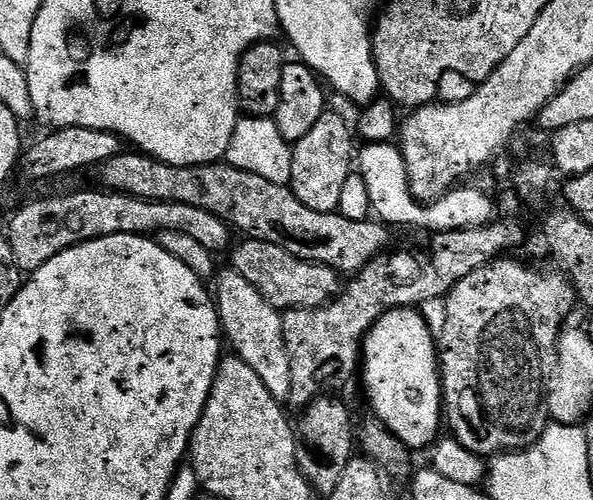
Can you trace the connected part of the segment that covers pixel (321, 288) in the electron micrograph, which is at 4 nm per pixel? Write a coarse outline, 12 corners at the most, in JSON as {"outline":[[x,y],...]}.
{"outline":[[246,238],[231,251],[282,312],[326,307],[343,290],[330,267]]}

